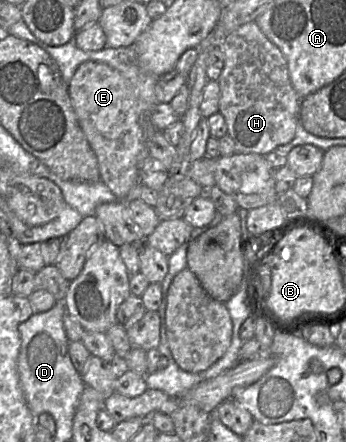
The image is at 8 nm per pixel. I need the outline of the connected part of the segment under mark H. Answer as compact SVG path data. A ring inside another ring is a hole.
M255 21L248 22L228 33L221 42L224 67L217 79L220 88L219 113L227 125L237 154L266 154L293 140L299 122L301 98L293 88L288 64L281 50L260 30Z

